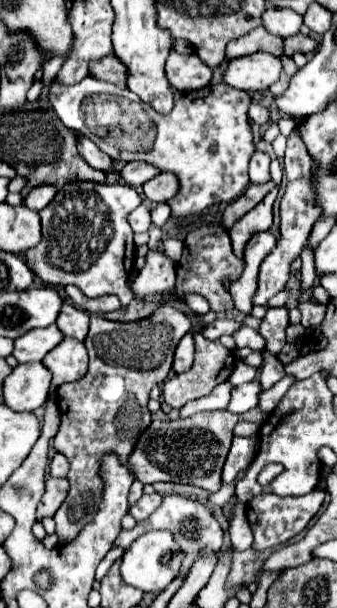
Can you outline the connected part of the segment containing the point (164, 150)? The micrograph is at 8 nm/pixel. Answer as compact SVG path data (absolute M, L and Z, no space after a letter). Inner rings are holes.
M86 77L70 87L52 83L50 103L66 127L86 135L110 159L120 163L146 161L160 171L174 173L180 181L178 193L168 201L174 223L196 219L212 205L234 201L250 185L248 163L256 145L248 119L252 99L246 91L230 89L224 83L206 85L206 89L182 93L174 109L162 115L144 105L130 89Z

